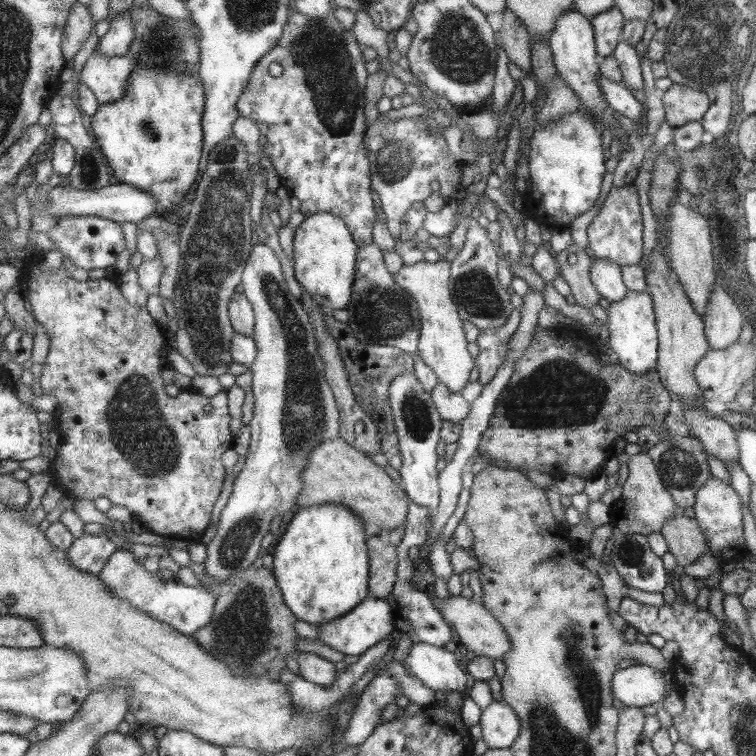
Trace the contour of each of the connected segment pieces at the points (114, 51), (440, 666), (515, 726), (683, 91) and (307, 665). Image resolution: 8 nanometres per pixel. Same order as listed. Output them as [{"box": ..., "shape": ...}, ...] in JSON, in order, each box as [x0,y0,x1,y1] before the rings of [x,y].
[{"box":[96,11,136,57],"shape":[[[133,11],[119,14],[112,23],[110,32],[101,38],[96,51],[109,57],[129,55],[136,41],[136,21]]]},{"box":[404,643,470,695],"shape":[[[412,643],[404,666],[430,690],[460,691],[467,695],[470,676],[458,665],[451,647],[436,647],[428,643]]]},{"box":[480,700,520,749],"shape":[[[495,700],[482,711],[480,718],[482,738],[488,745],[488,749],[506,748],[516,742],[520,736],[520,720],[511,706],[502,700]]]},{"box":[662,83,710,128],"shape":[[[673,83],[662,97],[665,122],[672,128],[701,121],[710,106],[708,94],[692,87]]]},{"box":[296,652,338,687],"shape":[[[300,652],[296,656],[299,663],[300,676],[307,681],[319,684],[321,687],[327,687],[335,684],[338,671],[335,663],[322,658],[318,654]]]}]

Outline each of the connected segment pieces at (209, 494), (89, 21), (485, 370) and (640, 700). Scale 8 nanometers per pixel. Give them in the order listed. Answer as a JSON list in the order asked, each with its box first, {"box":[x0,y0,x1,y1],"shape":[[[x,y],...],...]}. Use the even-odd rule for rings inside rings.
[{"box":[29,251,232,540],"shape":[[[44,251],[31,256],[34,270],[32,278],[29,283],[30,288],[29,300],[32,304],[35,317],[37,321],[42,323],[47,328],[50,338],[52,338],[52,348],[48,360],[44,364],[43,377],[41,384],[43,385],[43,393],[45,395],[56,395],[59,400],[60,420],[61,420],[61,440],[62,446],[56,450],[56,459],[51,462],[50,467],[55,476],[59,476],[53,482],[56,482],[66,492],[75,495],[77,500],[95,500],[103,496],[107,496],[114,501],[114,504],[126,506],[133,514],[134,518],[148,527],[148,531],[162,536],[167,534],[176,534],[182,536],[182,539],[194,538],[198,540],[200,534],[206,530],[210,520],[212,520],[212,508],[218,502],[218,496],[222,492],[224,486],[224,463],[222,462],[222,455],[228,452],[228,438],[230,438],[230,448],[232,446],[232,432],[228,430],[228,416],[227,402],[230,400],[227,391],[224,390],[212,398],[208,398],[193,390],[188,390],[177,397],[168,396],[164,392],[164,382],[162,382],[162,368],[166,364],[166,354],[170,353],[166,338],[162,334],[162,330],[158,328],[158,324],[154,322],[154,318],[146,312],[146,308],[135,306],[127,300],[127,296],[123,293],[122,288],[116,282],[106,278],[101,280],[89,280],[87,282],[78,282],[76,278],[72,278],[68,274],[68,270],[62,265],[59,271],[43,272],[38,271],[44,262]]]},{"box":[63,2,98,61],"shape":[[[77,2],[63,43],[64,55],[68,61],[74,60],[78,56],[82,46],[90,40],[94,25],[96,29],[97,24],[98,22],[94,24],[90,7],[82,2]]]},{"box":[476,309,522,386],"shape":[[[514,309],[506,324],[500,328],[486,328],[480,331],[476,344],[479,348],[479,354],[476,357],[476,366],[480,371],[478,381],[485,386],[493,380],[499,372],[499,366],[505,361],[507,344],[514,336],[514,332],[519,329],[522,320],[520,309]]]},{"box":[612,665,667,707],"shape":[[[631,665],[616,672],[612,692],[628,707],[660,705],[667,694],[666,680],[660,669]]]}]

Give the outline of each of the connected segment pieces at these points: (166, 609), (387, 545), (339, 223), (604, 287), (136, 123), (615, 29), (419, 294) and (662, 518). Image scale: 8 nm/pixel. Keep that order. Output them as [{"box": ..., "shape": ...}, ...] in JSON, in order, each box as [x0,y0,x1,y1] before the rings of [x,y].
[{"box":[100,546,216,636],"shape":[[[128,546],[114,554],[100,575],[107,588],[119,598],[129,600],[140,612],[188,636],[207,625],[215,612],[216,591],[207,590],[202,584],[186,586],[179,581],[162,579],[158,573],[149,571],[138,562],[136,554]]]},{"box":[368,534,399,599],"shape":[[[373,534],[372,538],[368,538],[368,554],[370,554],[369,596],[386,599],[391,596],[398,580],[399,550],[386,536]]]},{"box":[292,212,359,312],"shape":[[[329,212],[305,217],[295,230],[292,261],[296,280],[326,312],[346,310],[350,304],[358,250],[359,246],[345,220]]]},{"box":[591,259,628,302],"shape":[[[596,259],[595,265],[591,268],[591,278],[599,294],[610,302],[620,302],[623,296],[628,294],[620,266],[610,259]]]},{"box":[92,61,204,211],"shape":[[[140,61],[136,63],[136,68],[132,73],[130,80],[128,81],[127,86],[127,95],[124,98],[121,98],[119,101],[102,104],[99,108],[99,113],[93,117],[92,127],[94,128],[94,132],[96,134],[96,138],[98,139],[98,143],[100,147],[105,152],[110,164],[113,166],[115,170],[115,175],[118,180],[122,183],[133,184],[136,188],[139,188],[143,191],[148,191],[152,193],[159,202],[159,206],[161,210],[171,211],[175,209],[178,205],[183,206],[186,204],[185,198],[187,196],[187,192],[192,189],[192,186],[195,186],[196,180],[200,177],[201,174],[201,164],[200,158],[202,158],[202,127],[200,126],[200,120],[203,120],[202,114],[204,114],[204,82],[201,79],[199,74],[199,62],[197,62],[196,66],[186,73],[177,73],[176,71],[169,71],[168,69],[160,69],[158,67],[151,67],[147,65],[144,61]]]},{"box":[590,6,626,59],"shape":[[[612,6],[590,19],[595,27],[595,43],[599,59],[612,55],[621,41],[620,33],[626,21],[621,10]]]},{"box":[393,258,474,394],"shape":[[[445,258],[437,262],[424,260],[409,266],[403,266],[393,278],[394,281],[414,297],[420,311],[420,338],[417,352],[421,354],[424,362],[432,368],[439,382],[450,392],[460,394],[466,387],[470,370],[474,368],[474,358],[466,350],[466,338],[462,330],[462,320],[458,316],[458,308],[450,298],[451,262]]]},{"box":[609,452,680,537],"shape":[[[640,452],[632,455],[627,460],[627,465],[628,478],[622,485],[619,499],[610,506],[609,524],[620,533],[641,534],[647,537],[650,533],[660,532],[664,522],[668,522],[668,518],[680,509],[666,489],[666,484],[662,482],[654,459],[651,459],[649,454]]]}]

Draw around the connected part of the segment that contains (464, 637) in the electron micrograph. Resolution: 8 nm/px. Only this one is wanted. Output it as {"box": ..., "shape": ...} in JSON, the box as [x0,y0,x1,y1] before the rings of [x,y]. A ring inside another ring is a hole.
{"box":[433,594,511,658],"shape":[[[470,594],[449,595],[446,600],[433,598],[436,608],[442,613],[444,620],[456,630],[461,643],[466,645],[468,650],[472,650],[478,656],[488,658],[503,658],[503,654],[510,650],[511,644],[504,627],[486,610],[483,603],[472,601]]]}

